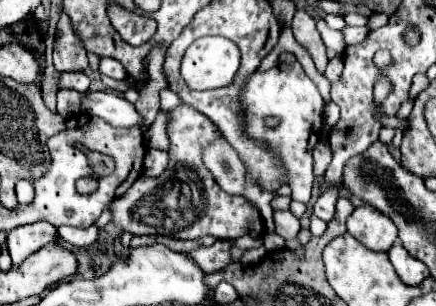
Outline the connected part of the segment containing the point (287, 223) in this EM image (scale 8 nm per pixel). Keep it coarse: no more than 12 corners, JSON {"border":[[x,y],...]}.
{"border":[[276,211],[276,233],[298,259],[304,245],[298,241],[300,221],[290,211]]}

